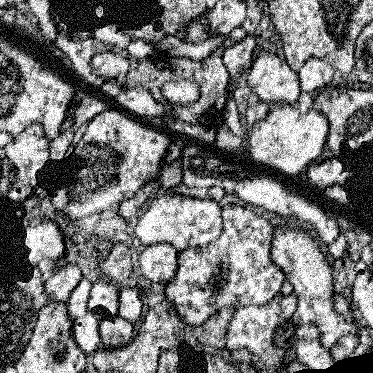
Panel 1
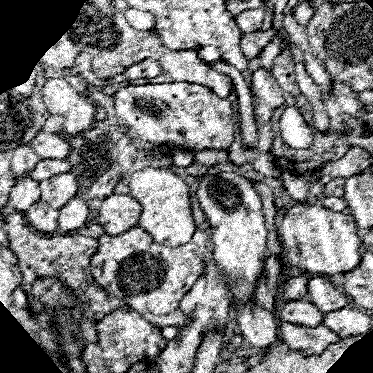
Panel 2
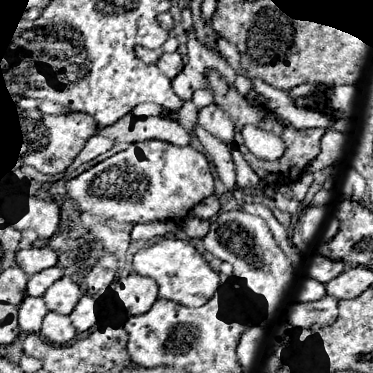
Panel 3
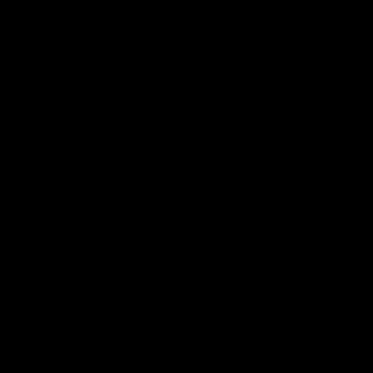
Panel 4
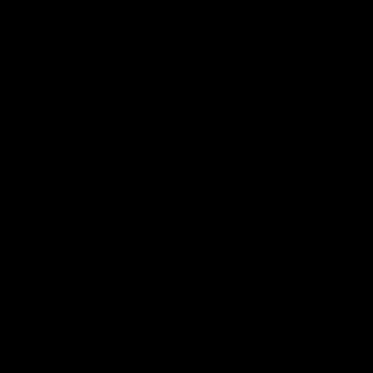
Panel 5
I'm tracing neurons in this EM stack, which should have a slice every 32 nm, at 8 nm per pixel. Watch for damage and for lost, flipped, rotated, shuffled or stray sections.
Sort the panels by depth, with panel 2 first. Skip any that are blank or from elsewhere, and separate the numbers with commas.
2, 3, 1

